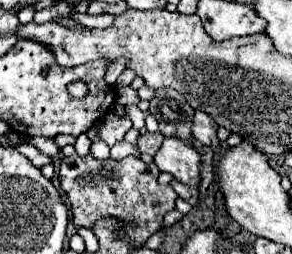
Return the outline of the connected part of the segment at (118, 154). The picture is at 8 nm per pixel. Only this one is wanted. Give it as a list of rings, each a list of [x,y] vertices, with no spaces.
[[[125,140],[120,143],[115,144],[110,149],[110,158],[114,160],[120,160],[126,157],[127,155],[139,156],[140,152],[136,146],[126,142]]]

